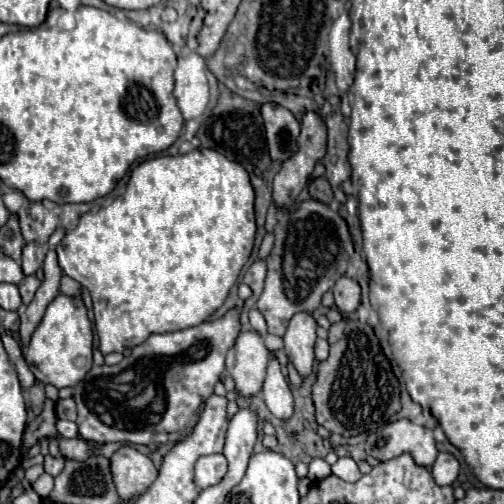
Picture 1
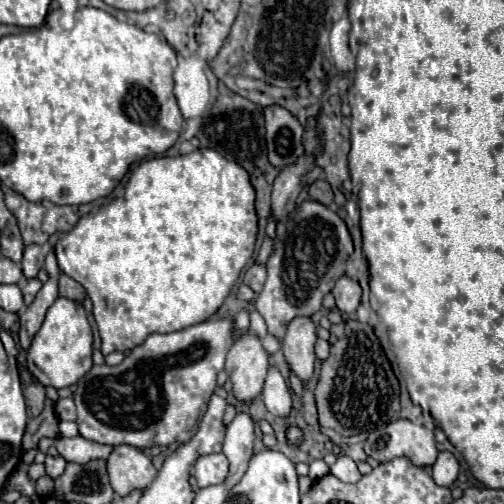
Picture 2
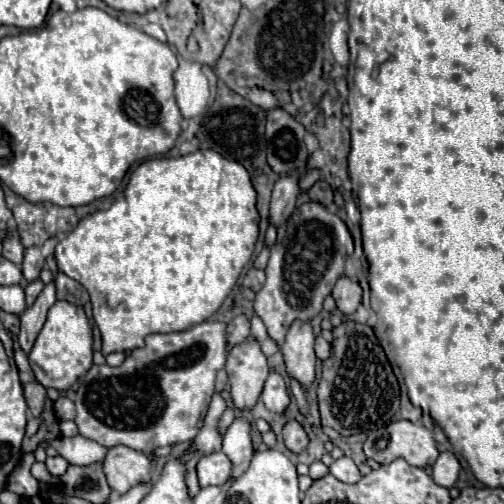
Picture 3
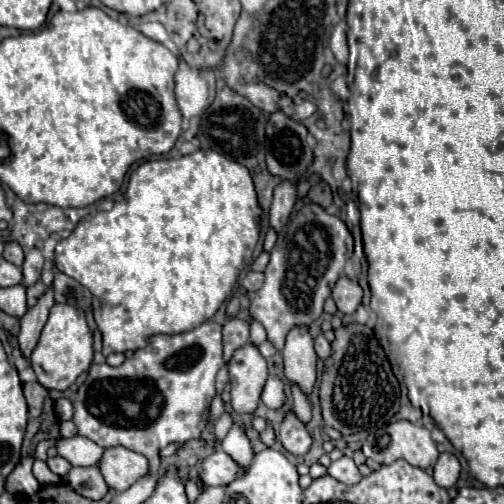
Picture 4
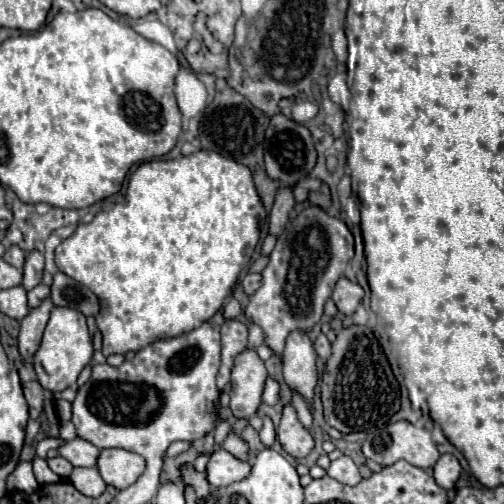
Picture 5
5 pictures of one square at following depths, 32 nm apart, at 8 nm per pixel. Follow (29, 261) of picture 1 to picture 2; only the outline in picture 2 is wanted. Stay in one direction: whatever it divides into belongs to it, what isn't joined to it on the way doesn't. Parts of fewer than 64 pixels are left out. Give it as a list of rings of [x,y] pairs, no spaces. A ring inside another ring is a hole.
[[[38,244],[26,246],[24,248],[24,256],[22,256],[22,272],[24,272],[24,276],[26,278],[34,278],[42,266],[44,266],[42,248]]]

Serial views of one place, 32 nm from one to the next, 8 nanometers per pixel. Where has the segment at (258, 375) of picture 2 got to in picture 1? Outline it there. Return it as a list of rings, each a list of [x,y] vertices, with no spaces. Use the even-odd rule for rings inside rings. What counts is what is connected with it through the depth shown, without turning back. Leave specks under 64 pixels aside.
[[[246,328],[240,332],[226,358],[226,370],[234,378],[238,394],[254,396],[260,392],[266,376],[268,356],[270,352],[264,346],[264,338],[256,330]]]

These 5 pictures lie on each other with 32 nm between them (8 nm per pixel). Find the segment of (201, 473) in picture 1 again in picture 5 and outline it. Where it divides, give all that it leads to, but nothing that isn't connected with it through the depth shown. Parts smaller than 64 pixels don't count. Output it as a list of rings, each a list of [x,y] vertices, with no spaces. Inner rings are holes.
[[[216,450],[206,464],[206,480],[210,482],[210,486],[216,488],[226,488],[236,480],[244,480],[248,472],[250,464],[240,464],[240,460],[228,456],[228,452],[224,450]]]

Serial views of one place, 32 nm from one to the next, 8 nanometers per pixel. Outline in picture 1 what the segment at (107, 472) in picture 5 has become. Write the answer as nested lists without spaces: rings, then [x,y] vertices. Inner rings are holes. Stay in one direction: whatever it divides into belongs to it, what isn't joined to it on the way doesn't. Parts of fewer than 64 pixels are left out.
[[[122,446],[112,454],[112,476],[122,500],[142,496],[148,486],[158,478],[152,460],[132,446]]]

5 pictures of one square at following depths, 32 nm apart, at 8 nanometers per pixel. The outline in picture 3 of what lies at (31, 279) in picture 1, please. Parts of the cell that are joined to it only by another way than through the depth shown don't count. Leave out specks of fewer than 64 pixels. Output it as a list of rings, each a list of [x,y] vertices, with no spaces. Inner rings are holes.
[[[40,280],[28,282],[24,284],[24,294],[26,294],[26,306],[32,306],[32,300],[36,300],[36,296],[40,294],[40,290],[44,288],[44,284]]]

